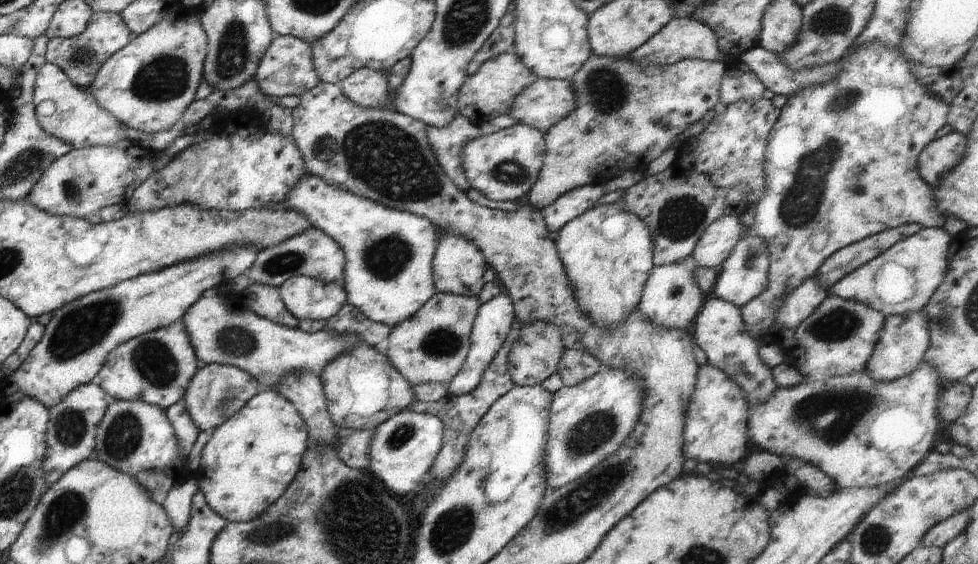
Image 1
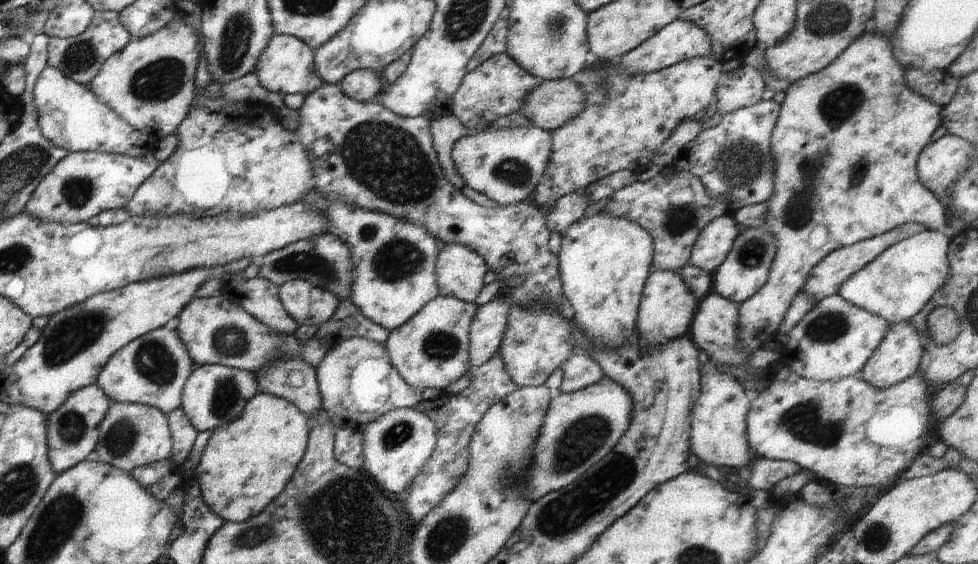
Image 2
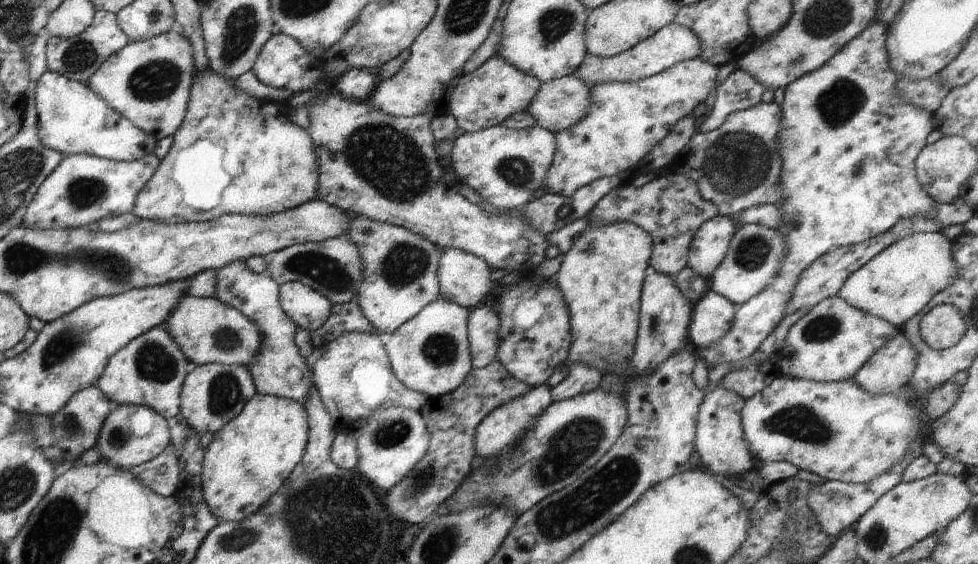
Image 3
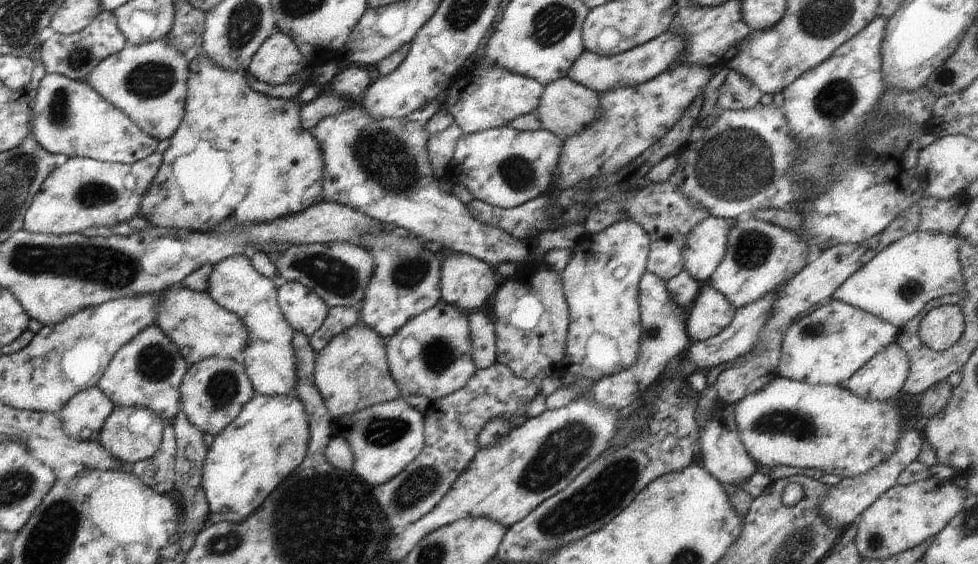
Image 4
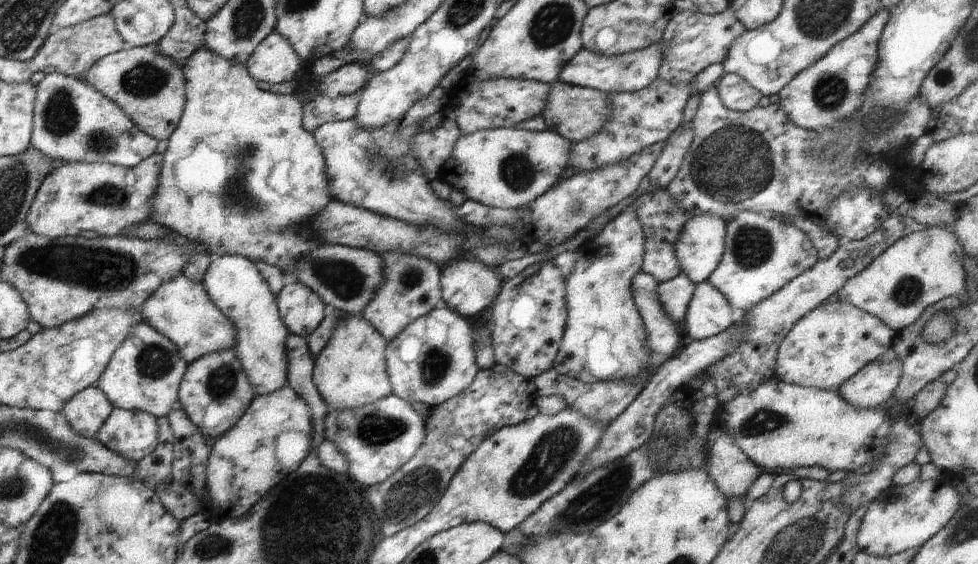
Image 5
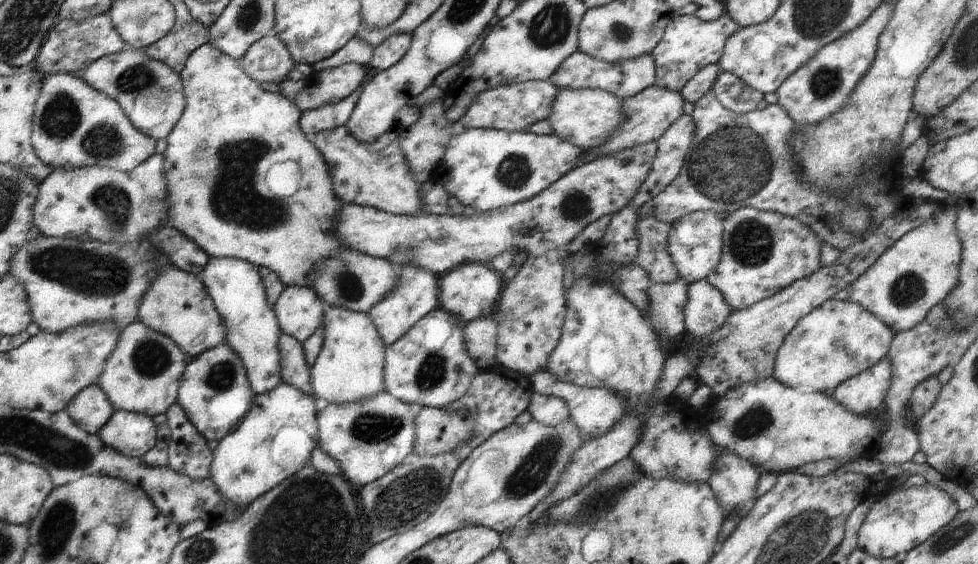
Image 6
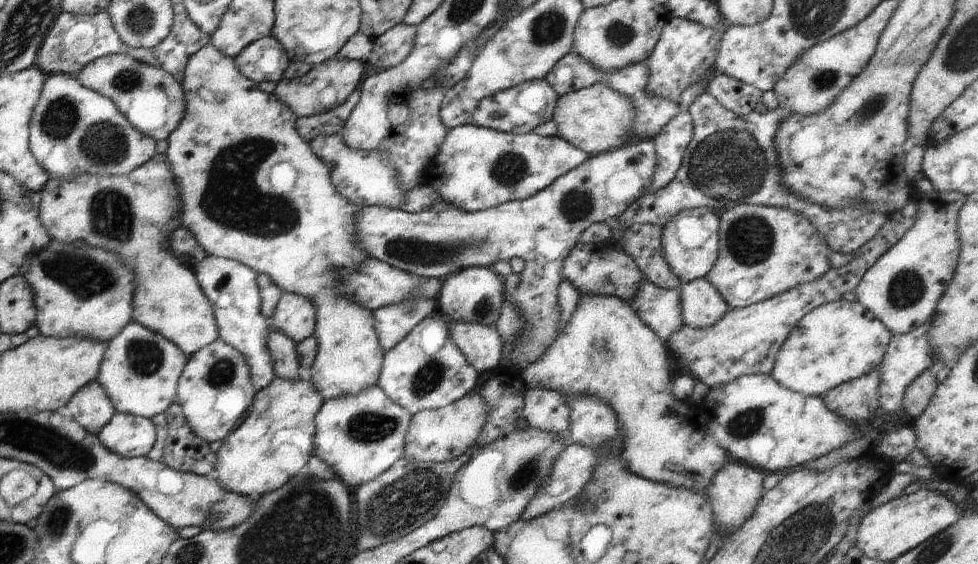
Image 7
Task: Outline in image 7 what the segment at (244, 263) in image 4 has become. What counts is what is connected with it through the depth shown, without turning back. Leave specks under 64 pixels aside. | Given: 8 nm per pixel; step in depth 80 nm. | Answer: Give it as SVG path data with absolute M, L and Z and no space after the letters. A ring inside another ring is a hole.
M207 255L192 272L203 294L212 304L220 339L244 356L250 372L250 382L256 391L266 389L276 378L274 358L268 350L268 334L272 332L273 323L260 309L262 298L258 287L258 274L236 260L212 255Z

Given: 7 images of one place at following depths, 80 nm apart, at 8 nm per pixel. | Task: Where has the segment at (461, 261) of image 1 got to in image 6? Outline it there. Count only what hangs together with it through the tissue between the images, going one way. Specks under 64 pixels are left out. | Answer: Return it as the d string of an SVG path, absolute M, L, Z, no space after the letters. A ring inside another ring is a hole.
M469 263L456 266L439 278L439 307L454 314L462 324L475 319L492 318L496 313L504 283L498 272L492 272L484 264Z

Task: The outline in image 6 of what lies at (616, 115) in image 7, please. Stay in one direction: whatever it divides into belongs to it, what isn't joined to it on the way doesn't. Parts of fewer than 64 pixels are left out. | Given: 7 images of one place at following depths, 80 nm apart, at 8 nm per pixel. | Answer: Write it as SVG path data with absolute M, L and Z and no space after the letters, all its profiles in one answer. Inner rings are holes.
M600 89L559 90L552 102L552 110L548 122L559 138L579 147L585 153L596 146L602 146L610 134L622 122L622 106L620 99L612 96L610 92Z

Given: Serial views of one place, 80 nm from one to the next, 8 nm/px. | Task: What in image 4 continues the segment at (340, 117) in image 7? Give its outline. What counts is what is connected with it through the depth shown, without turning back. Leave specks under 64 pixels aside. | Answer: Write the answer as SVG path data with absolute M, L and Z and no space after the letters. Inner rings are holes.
M318 96L318 98L300 106L300 124L308 131L312 131L318 122L326 116L340 114L351 102L336 96Z

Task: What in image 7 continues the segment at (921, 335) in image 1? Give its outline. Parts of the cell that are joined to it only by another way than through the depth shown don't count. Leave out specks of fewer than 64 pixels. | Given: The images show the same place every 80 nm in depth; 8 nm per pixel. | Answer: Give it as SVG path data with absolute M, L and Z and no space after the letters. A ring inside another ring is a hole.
M872 370L870 374L864 374L861 378L850 380L845 384L834 388L823 397L824 404L836 414L840 414L848 422L862 422L868 420L870 416L880 408L880 372Z

